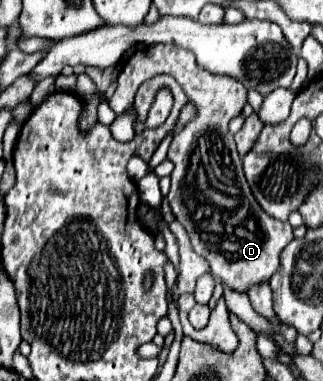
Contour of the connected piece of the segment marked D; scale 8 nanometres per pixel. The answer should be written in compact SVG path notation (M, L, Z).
M150 44L144 50L134 52L128 62L124 64L118 75L118 88L114 92L114 96L110 98L110 106L116 114L124 112L126 108L132 106L134 102L134 94L138 90L138 86L152 78L154 74L170 74L176 78L176 82L182 86L182 90L188 94L188 100L196 104L198 108L198 116L184 126L182 132L178 132L174 136L174 142L168 148L168 158L174 162L174 172L170 174L172 178L172 186L168 192L168 202L172 206L172 212L176 216L176 220L188 230L192 248L204 256L210 262L212 274L222 278L224 288L248 294L248 290L256 284L264 284L268 282L280 268L280 254L282 250L294 240L292 234L292 226L290 222L280 222L272 216L268 216L260 204L256 202L254 194L250 192L250 186L244 178L244 170L242 170L242 158L238 156L236 144L232 134L228 132L228 124L232 118L236 118L242 108L248 102L248 92L246 88L238 82L232 80L230 76L220 76L220 74L212 74L204 68L200 68L196 64L196 58L192 56L192 52L176 46L176 44Z

